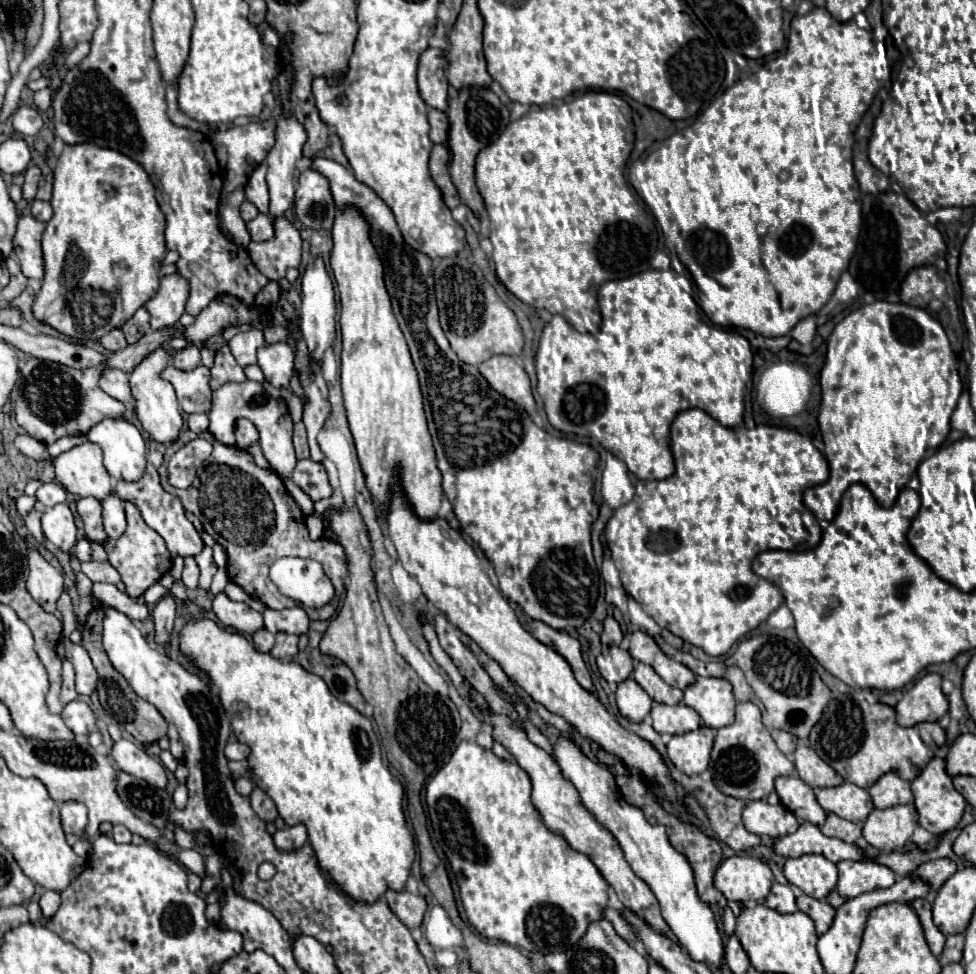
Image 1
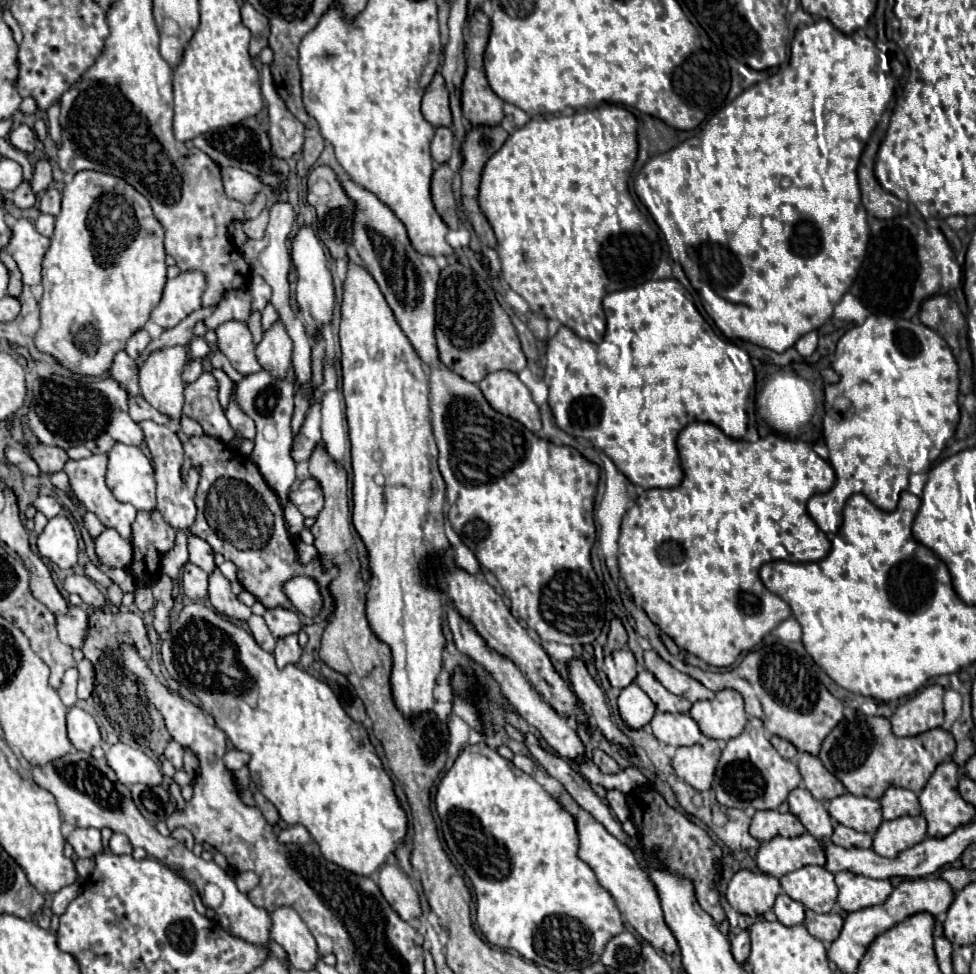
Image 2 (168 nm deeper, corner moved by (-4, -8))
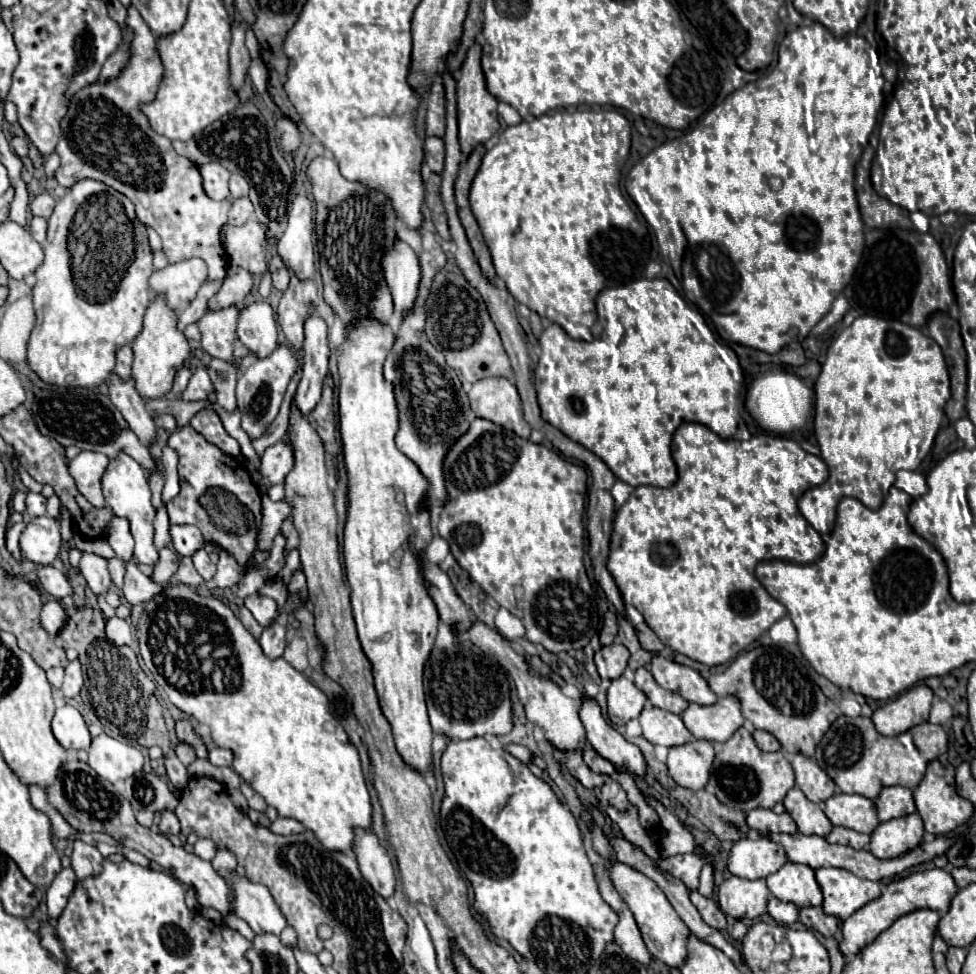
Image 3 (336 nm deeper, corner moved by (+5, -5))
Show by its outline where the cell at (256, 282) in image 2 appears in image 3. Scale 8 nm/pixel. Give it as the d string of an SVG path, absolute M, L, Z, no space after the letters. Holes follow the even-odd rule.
M227 307L221 311L205 313L197 325L201 331L201 347L211 357L233 363L233 341L237 337L235 325L239 319L239 307Z

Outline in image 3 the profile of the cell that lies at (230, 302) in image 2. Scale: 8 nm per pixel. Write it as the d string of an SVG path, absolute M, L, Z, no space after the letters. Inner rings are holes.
M231 267L219 293L209 301L209 311L219 311L231 305L241 305L245 297L249 295L251 287L253 287L253 277L241 267Z

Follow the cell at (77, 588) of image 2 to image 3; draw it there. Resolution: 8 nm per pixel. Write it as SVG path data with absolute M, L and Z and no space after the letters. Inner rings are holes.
M49 565L49 567L41 567L37 571L37 575L39 575L39 581L45 587L45 591L51 593L55 599L63 599L67 595L73 595L73 587L63 571Z

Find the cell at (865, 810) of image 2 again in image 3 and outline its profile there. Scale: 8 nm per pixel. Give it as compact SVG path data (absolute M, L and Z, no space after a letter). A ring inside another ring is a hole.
M837 793L825 801L823 811L833 825L855 829L867 835L879 825L875 803L863 795Z

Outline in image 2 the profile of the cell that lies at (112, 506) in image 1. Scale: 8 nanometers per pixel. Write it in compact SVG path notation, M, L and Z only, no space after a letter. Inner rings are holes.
M110 528L104 530L96 540L96 556L98 562L110 568L128 568L132 562L132 548L130 544Z

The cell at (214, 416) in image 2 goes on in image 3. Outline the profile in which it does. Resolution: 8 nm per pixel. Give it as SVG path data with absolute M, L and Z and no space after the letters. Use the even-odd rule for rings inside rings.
M197 367L187 389L181 393L181 399L183 401L203 401L209 397L211 391L213 391L213 385L211 385L211 379L207 375L207 369Z

